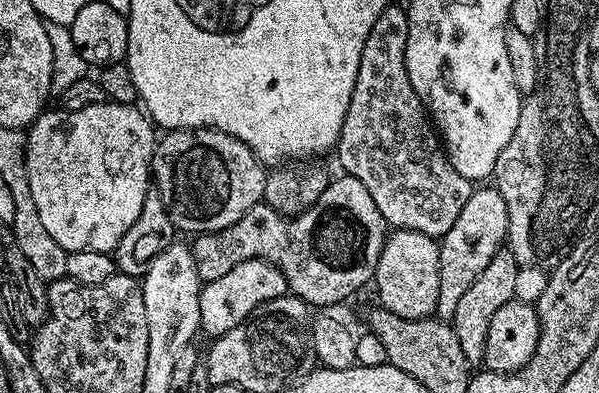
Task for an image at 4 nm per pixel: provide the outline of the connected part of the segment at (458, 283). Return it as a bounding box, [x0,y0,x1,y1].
[436,188,509,320]

